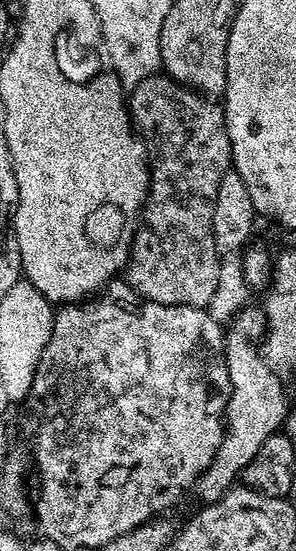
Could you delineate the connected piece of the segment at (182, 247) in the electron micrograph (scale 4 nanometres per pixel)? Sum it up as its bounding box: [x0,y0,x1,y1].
[127,73,233,308]

